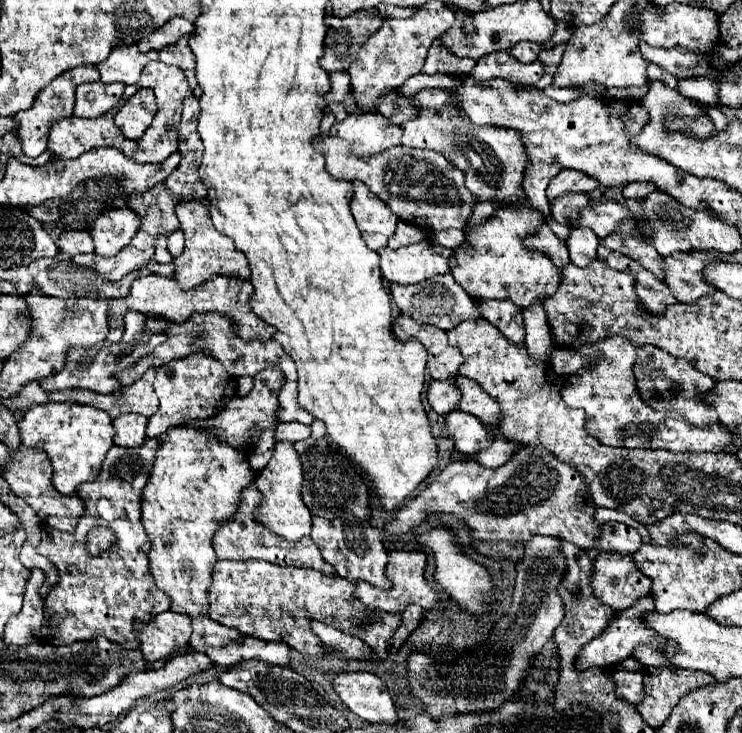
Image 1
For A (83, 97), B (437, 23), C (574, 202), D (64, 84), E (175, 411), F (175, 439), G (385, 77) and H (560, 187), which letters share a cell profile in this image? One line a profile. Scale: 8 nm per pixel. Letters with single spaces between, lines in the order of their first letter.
A
B G
C
D
E
F
H

